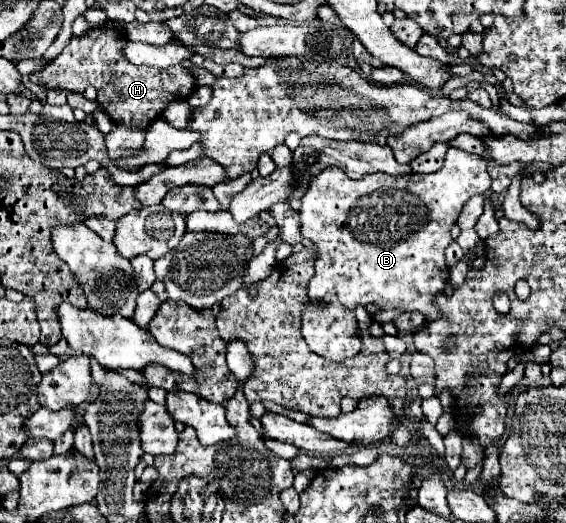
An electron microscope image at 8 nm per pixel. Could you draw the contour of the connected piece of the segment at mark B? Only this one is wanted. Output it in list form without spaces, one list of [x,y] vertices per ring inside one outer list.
[[[450,147],[446,153],[444,167],[430,175],[386,175],[372,173],[360,181],[350,179],[338,167],[328,167],[316,175],[302,197],[300,221],[302,237],[310,239],[318,247],[316,273],[308,283],[308,307],[302,313],[302,337],[308,347],[330,359],[344,361],[354,357],[362,349],[358,324],[354,321],[354,309],[358,305],[380,303],[382,309],[400,307],[404,311],[418,311],[428,321],[438,317],[438,307],[434,307],[434,295],[442,293],[448,281],[448,267],[444,261],[446,247],[454,241],[450,237],[450,227],[456,223],[464,203],[490,187],[490,175],[486,171],[486,161],[478,155],[464,153]]]

